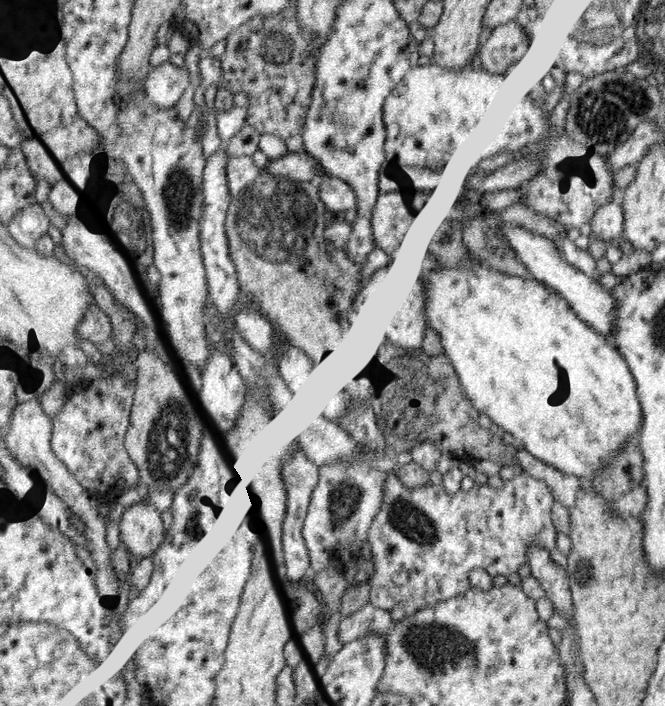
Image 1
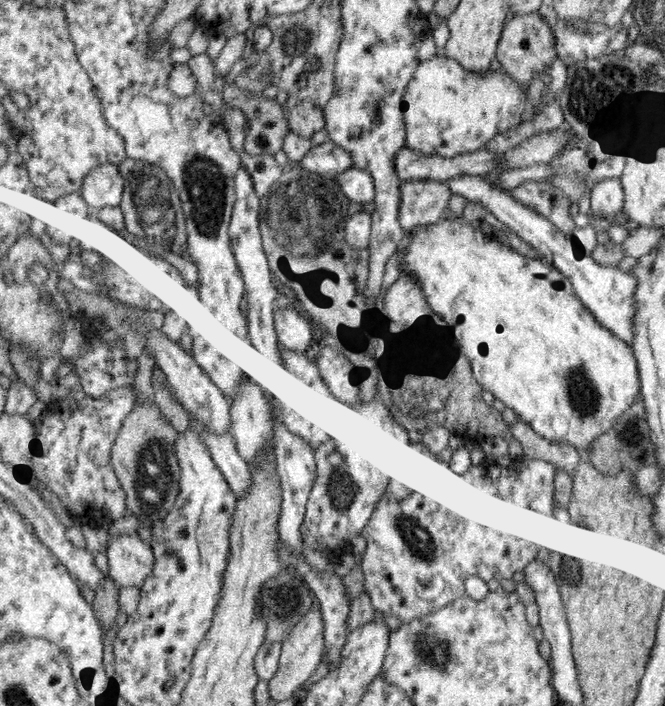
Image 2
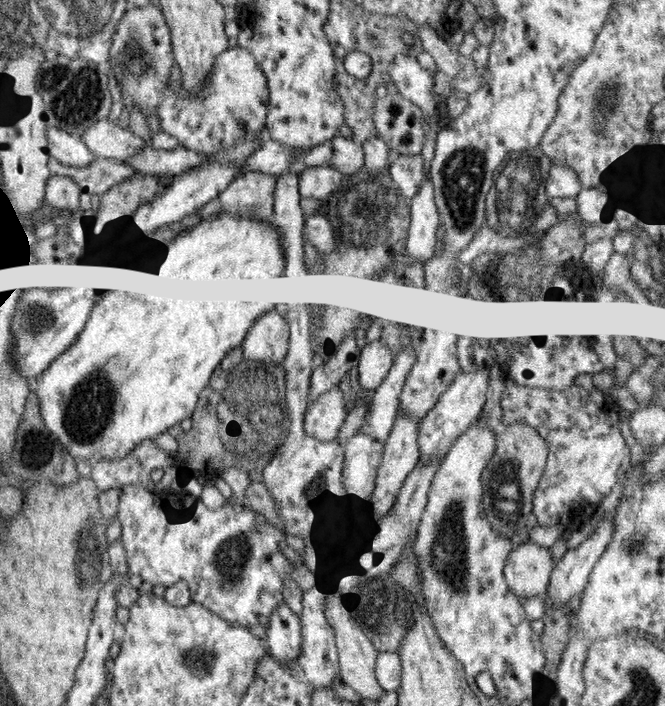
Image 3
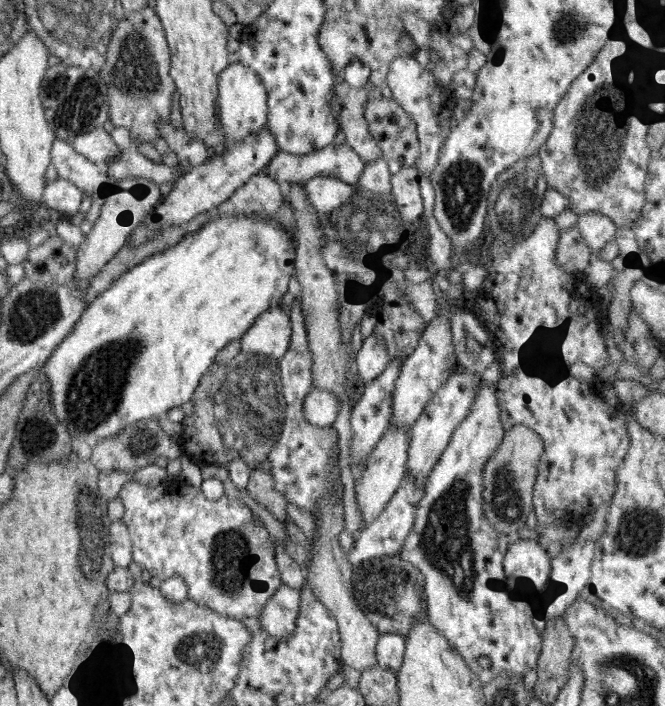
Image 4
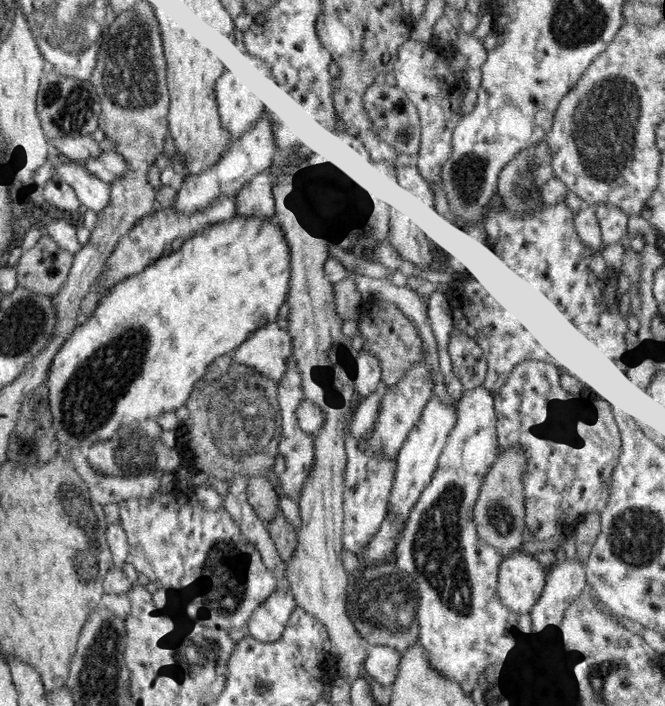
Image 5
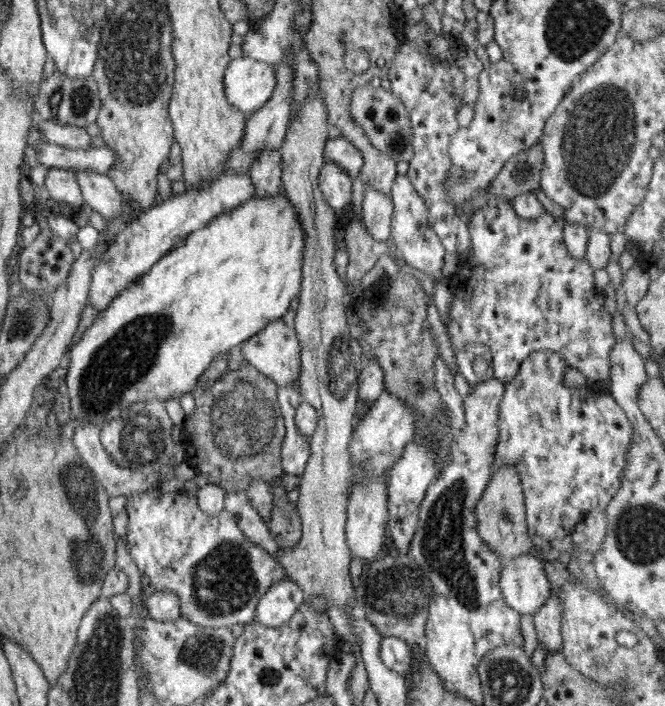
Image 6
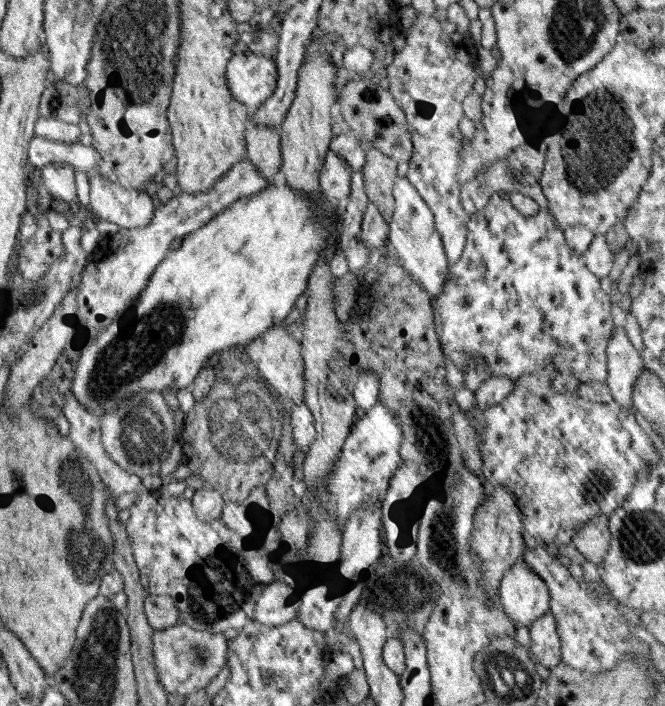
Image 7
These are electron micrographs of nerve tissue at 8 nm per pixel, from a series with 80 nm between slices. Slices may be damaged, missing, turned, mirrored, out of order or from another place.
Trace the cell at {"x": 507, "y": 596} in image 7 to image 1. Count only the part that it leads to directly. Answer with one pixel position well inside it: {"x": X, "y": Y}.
{"x": 140, "y": 527}

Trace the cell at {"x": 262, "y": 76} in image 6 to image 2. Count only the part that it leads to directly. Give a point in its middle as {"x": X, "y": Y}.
{"x": 448, "y": 112}

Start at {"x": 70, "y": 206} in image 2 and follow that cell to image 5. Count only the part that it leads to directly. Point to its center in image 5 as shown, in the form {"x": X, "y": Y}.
{"x": 613, "y": 221}

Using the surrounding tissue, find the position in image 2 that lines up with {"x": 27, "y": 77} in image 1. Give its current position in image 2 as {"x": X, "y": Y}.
{"x": 43, "y": 78}

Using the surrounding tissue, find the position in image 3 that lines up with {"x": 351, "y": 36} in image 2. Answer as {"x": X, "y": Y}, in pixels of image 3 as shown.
{"x": 320, "y": 33}

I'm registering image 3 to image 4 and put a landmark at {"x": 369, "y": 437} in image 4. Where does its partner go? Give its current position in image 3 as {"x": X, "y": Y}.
{"x": 368, "y": 453}

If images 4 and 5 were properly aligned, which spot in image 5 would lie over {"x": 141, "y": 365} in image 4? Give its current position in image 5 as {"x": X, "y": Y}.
{"x": 133, "y": 375}

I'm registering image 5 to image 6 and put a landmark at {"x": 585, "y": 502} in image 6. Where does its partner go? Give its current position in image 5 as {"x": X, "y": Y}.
{"x": 581, "y": 507}

